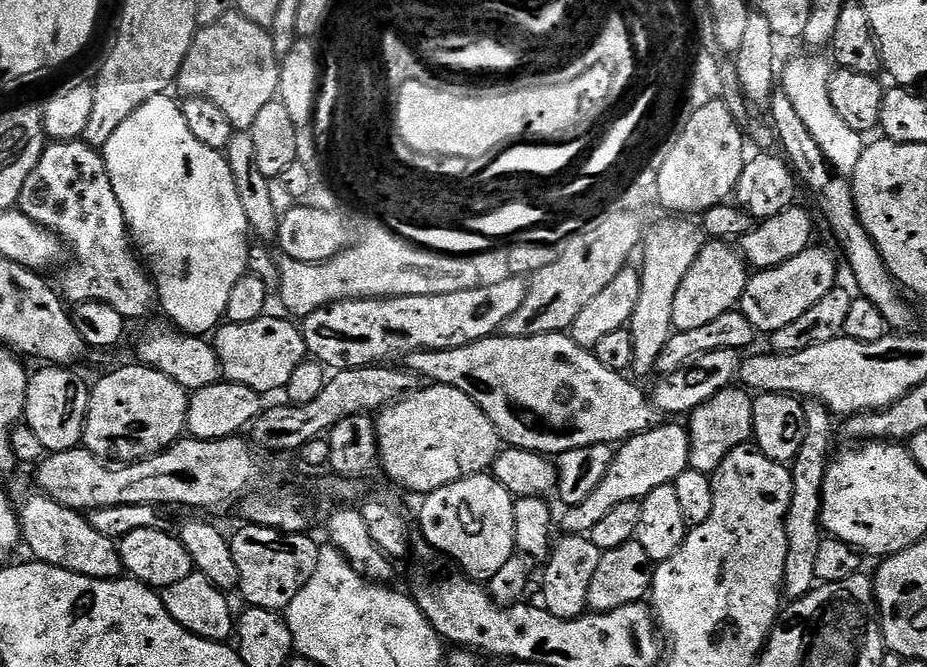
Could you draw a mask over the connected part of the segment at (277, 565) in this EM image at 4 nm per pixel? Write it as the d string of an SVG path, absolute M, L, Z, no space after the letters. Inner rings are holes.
M245 523L243 527L230 536L243 603L271 612L288 609L298 590L310 582L310 574L314 574L314 566L318 566L321 545L315 544L308 534L285 534L278 528L263 528L260 524Z

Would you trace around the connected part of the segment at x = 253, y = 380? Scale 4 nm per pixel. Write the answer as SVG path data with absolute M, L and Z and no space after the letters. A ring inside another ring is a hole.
M265 314L254 322L241 324L224 322L215 329L214 347L225 381L241 384L261 394L287 389L294 370L298 370L303 360L309 359L310 353L303 331L297 325L295 328L291 319L280 316Z

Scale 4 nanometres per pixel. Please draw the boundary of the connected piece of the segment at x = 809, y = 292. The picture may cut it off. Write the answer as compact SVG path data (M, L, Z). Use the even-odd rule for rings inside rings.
M809 246L798 258L790 258L790 262L782 262L782 266L774 266L749 275L748 285L738 305L739 311L756 327L757 333L771 334L782 330L782 326L790 326L790 322L802 318L814 302L826 298L832 288L837 287L836 260L824 248Z

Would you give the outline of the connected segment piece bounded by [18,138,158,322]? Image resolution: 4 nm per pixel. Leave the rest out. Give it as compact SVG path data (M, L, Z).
M83 138L49 143L42 158L38 158L38 166L30 170L22 186L18 208L35 224L49 228L53 236L63 241L67 251L68 248L72 251L73 260L69 262L68 269L60 280L61 285L59 284L65 301L73 305L91 300L109 304L114 306L114 310L118 310L118 314L122 314L128 322L142 319L151 310L152 304L154 308L158 300L156 286L134 251L128 224L124 220L118 194L114 194L114 186L110 182L110 174L106 170L104 153L101 149L91 148Z

